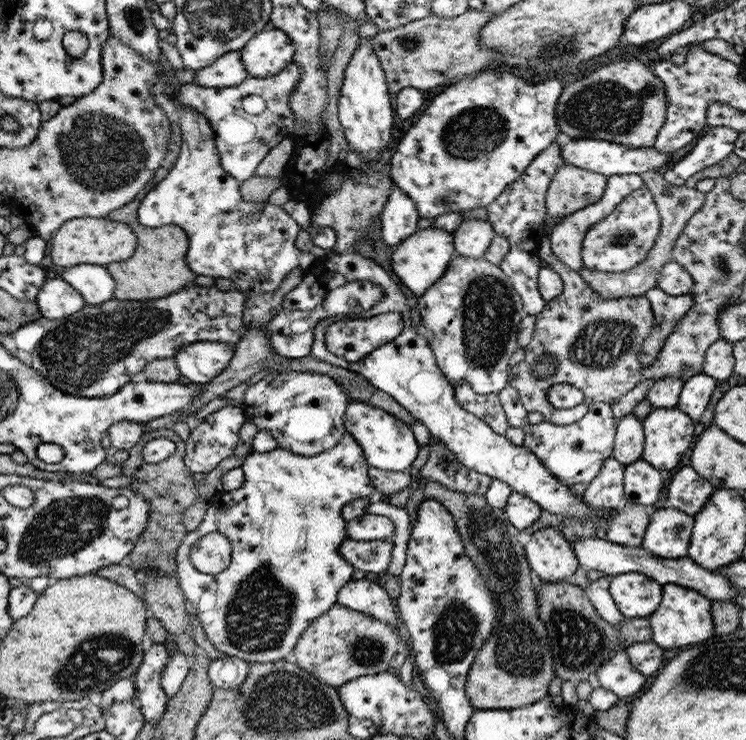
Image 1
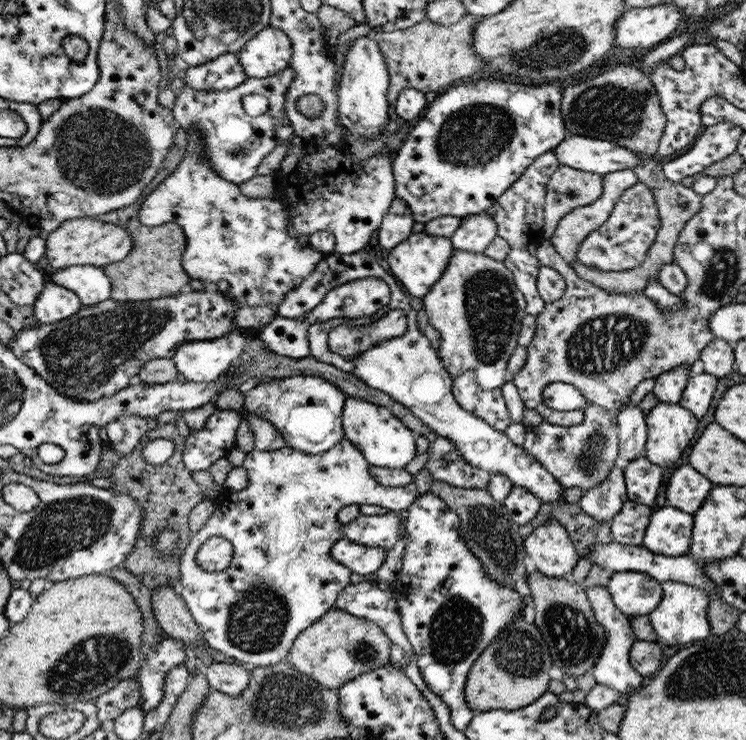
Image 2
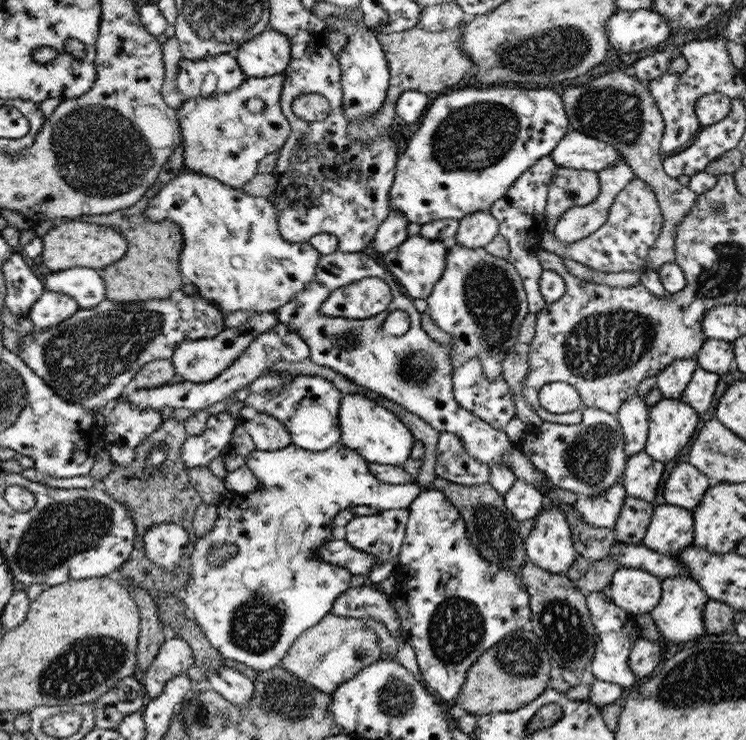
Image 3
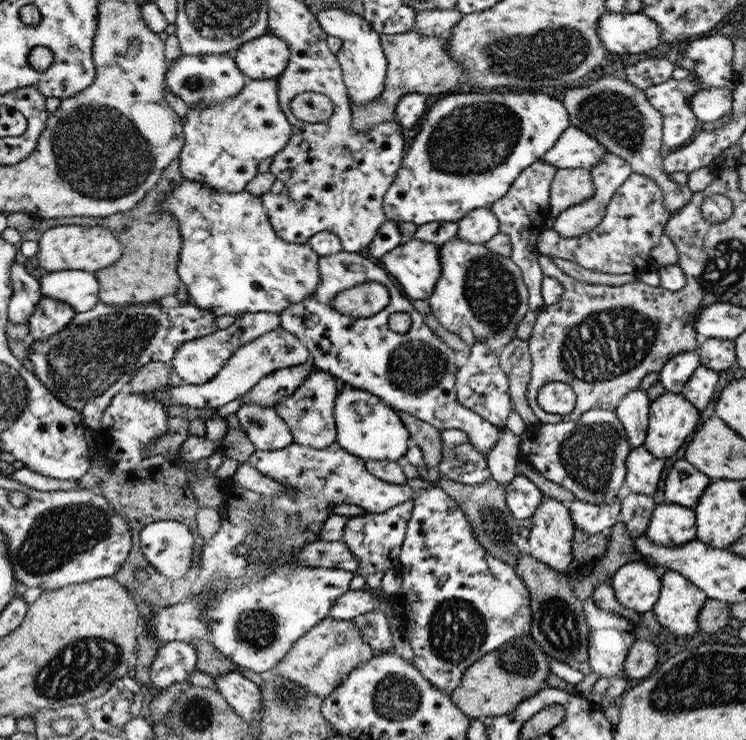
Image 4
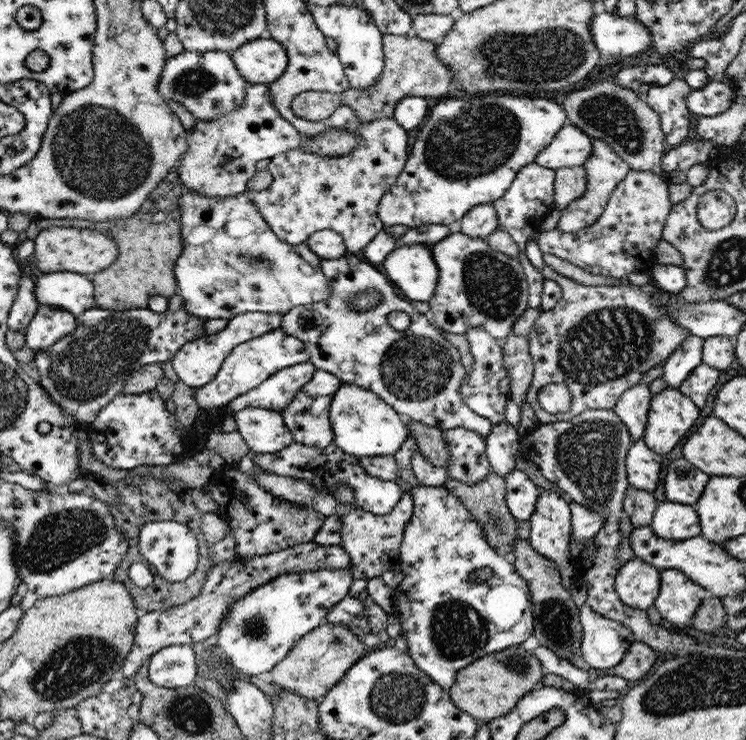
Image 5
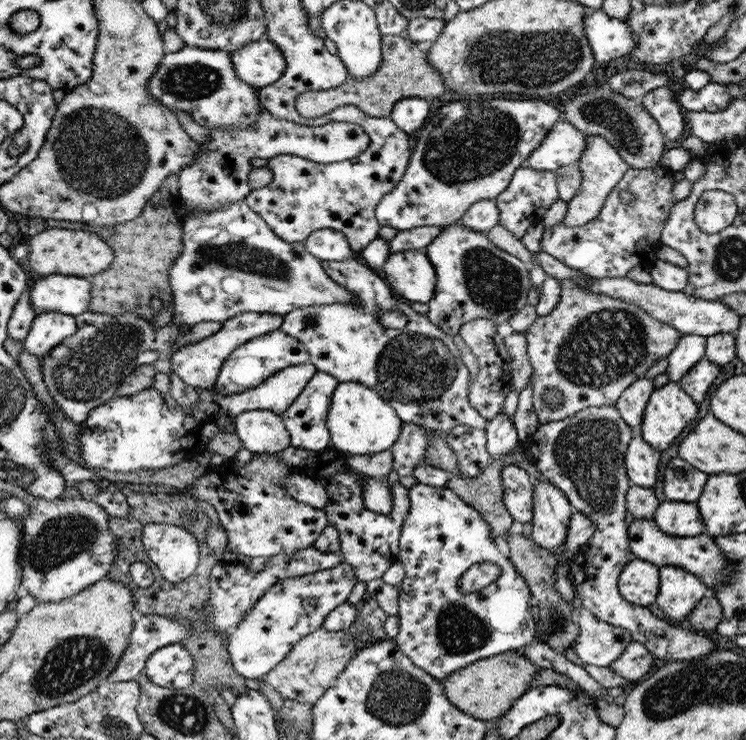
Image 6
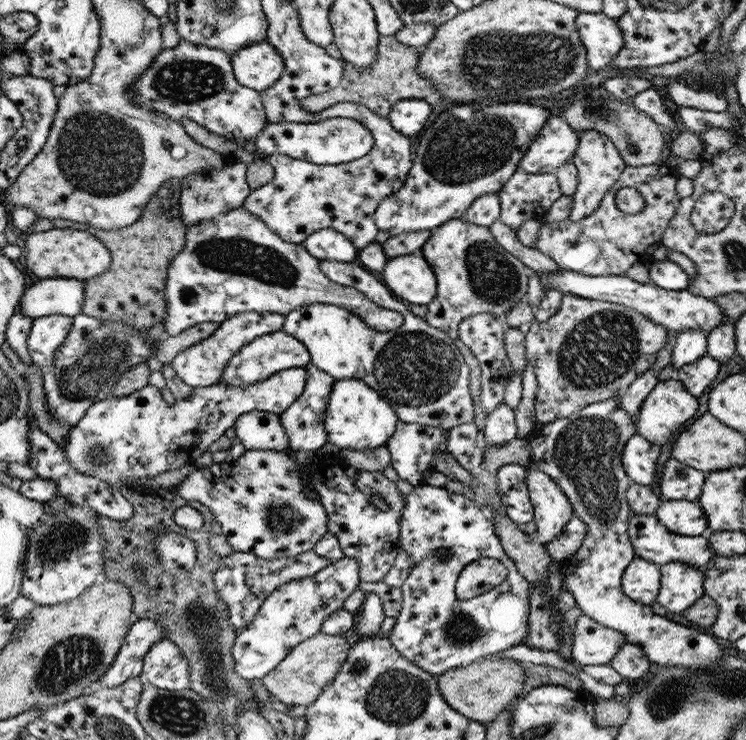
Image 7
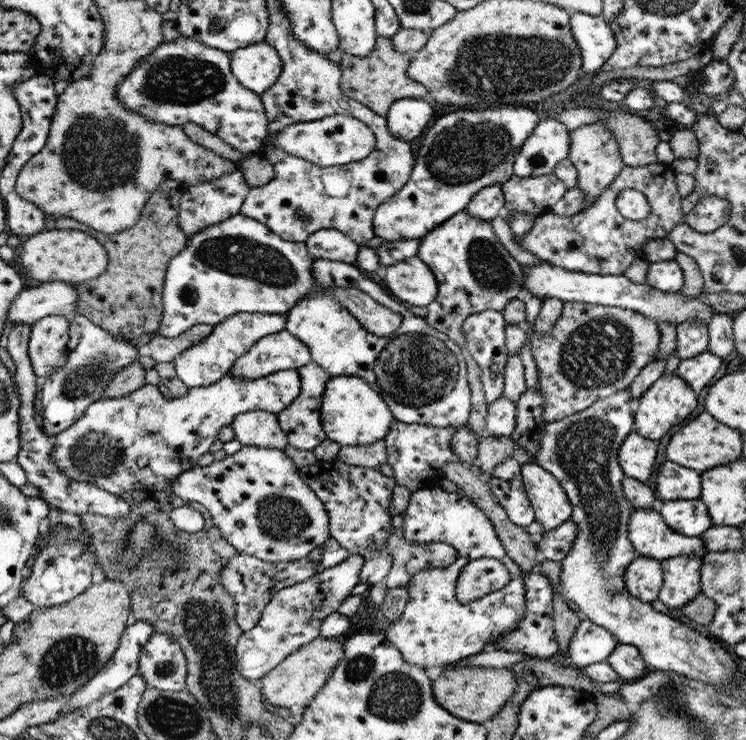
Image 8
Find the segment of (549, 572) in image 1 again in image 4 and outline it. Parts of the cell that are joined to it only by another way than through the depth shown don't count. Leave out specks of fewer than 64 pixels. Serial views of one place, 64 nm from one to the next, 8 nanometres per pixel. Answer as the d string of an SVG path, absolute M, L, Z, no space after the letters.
M545 496L531 519L533 523L527 541L530 554L534 558L545 562L548 567L568 575L568 567L574 560L572 550L574 526L569 507L558 502L556 498Z

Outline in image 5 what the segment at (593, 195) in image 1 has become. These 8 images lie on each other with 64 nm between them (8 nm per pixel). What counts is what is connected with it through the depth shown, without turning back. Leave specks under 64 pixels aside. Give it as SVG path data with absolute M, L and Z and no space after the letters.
M583 166L559 168L555 170L554 208L564 209L573 200L586 192L586 171Z

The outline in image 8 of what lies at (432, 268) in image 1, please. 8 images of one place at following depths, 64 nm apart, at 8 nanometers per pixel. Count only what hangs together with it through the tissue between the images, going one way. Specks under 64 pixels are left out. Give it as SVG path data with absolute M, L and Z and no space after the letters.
M417 257L390 266L381 275L390 296L407 306L428 306L437 298L434 273Z

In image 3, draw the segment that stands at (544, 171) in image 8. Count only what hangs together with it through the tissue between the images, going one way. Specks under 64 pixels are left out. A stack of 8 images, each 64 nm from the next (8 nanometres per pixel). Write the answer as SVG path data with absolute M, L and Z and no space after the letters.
M569 130L549 155L559 167L592 172L601 171L620 161L625 162L611 144L586 136L577 130Z

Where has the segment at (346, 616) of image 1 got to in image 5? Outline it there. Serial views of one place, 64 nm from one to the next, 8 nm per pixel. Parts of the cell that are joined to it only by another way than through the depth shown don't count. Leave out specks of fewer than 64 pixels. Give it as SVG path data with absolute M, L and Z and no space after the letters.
M323 622L296 642L294 648L288 651L288 656L270 671L272 682L294 695L320 700L353 666L354 661L368 652L370 648L355 637L349 625Z

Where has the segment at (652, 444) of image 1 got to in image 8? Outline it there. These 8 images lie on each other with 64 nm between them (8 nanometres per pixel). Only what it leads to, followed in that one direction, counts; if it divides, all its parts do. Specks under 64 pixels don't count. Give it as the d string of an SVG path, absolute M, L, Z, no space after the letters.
M673 373L663 375L650 385L637 400L634 408L634 431L640 436L658 442L666 436L674 426L688 420L688 416L698 406L697 392L682 378Z

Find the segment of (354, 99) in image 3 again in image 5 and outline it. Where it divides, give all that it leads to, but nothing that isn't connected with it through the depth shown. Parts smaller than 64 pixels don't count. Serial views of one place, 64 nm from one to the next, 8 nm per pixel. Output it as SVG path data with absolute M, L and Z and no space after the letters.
M330 5L312 8L313 18L324 36L334 38L338 47L336 54L345 66L344 72L349 86L353 89L369 89L382 74L385 56L383 53L383 34L374 24L370 12L358 5Z

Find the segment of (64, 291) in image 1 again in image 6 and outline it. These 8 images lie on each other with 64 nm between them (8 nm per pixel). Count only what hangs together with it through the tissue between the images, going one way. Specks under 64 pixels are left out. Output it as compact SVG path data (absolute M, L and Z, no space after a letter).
M43 312L34 317L30 330L23 340L23 349L42 360L63 340L77 330L75 316L61 312Z

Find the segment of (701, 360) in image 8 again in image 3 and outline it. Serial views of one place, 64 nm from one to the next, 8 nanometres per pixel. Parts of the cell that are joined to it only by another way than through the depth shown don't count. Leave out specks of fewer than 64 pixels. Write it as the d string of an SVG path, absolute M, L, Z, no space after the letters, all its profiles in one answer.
M696 369L690 382L686 385L686 390L684 390L679 399L694 407L699 416L704 414L712 404L719 378L719 374L708 372L704 369Z

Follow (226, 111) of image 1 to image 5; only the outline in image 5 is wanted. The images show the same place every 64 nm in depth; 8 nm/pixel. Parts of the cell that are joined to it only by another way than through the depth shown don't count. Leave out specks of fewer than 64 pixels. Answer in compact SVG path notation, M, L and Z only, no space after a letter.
M251 84L246 89L243 104L214 120L195 118L196 124L188 130L187 151L176 170L183 188L211 196L228 198L248 192L248 181L256 172L256 162L271 159L293 148L307 148L320 156L344 156L359 145L359 138L346 127L328 129L314 138L301 135L273 106L268 84Z

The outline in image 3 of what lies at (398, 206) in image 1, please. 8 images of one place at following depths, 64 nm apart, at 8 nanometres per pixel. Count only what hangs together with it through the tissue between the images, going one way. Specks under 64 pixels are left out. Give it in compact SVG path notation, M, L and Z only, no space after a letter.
M390 209L388 217L376 232L373 248L383 256L391 252L409 238L407 231L409 225L410 221L399 212L399 209Z

